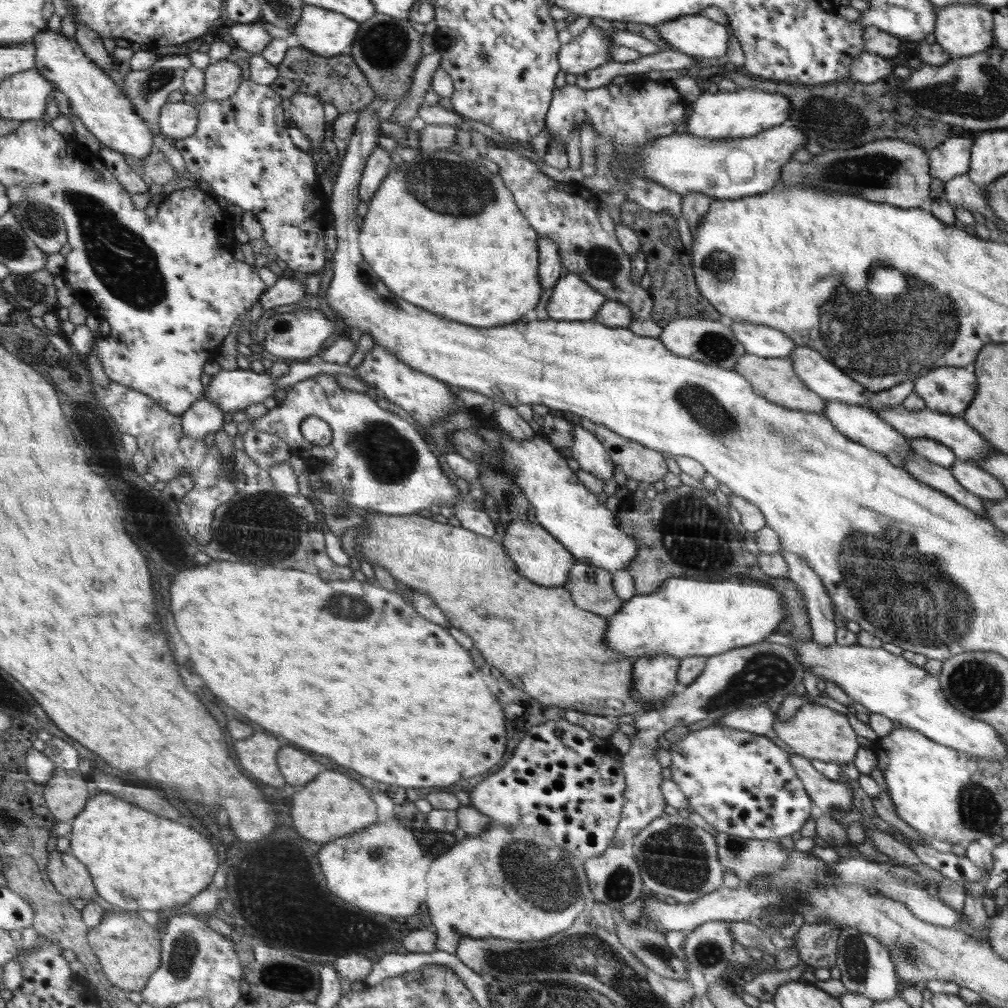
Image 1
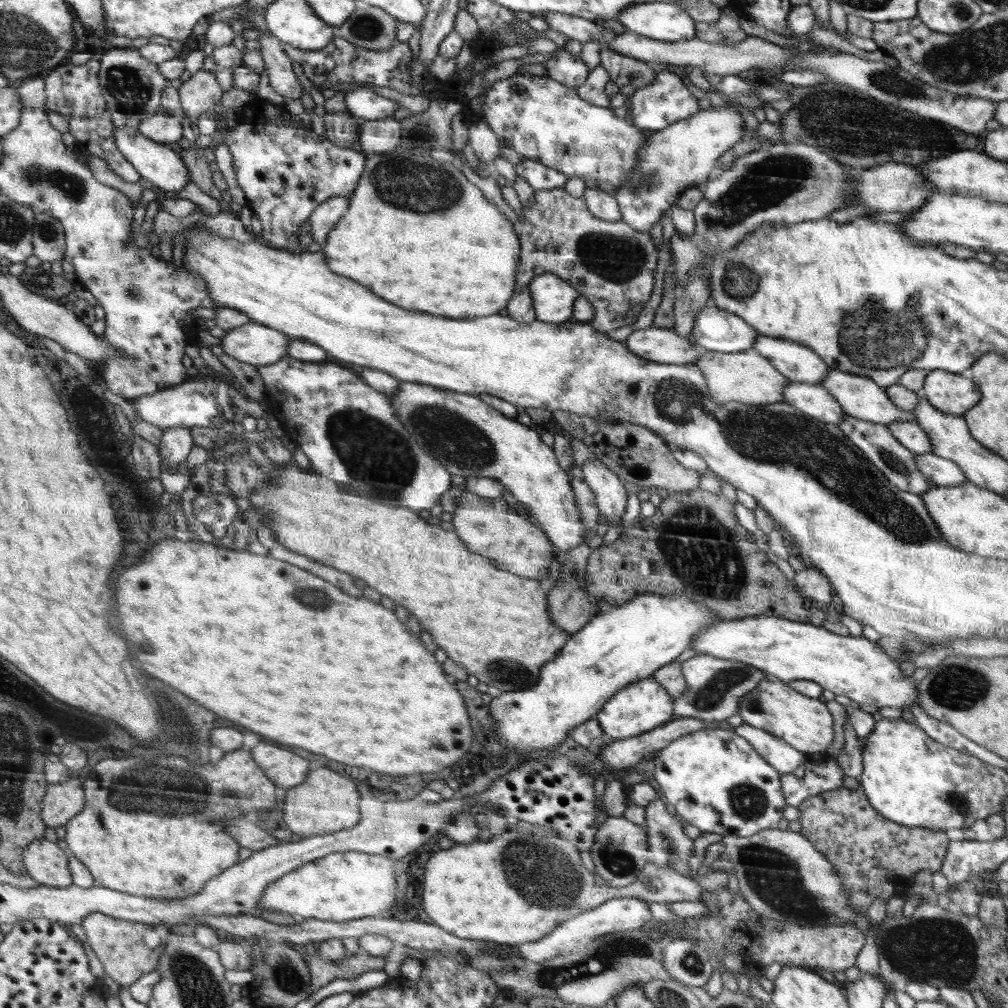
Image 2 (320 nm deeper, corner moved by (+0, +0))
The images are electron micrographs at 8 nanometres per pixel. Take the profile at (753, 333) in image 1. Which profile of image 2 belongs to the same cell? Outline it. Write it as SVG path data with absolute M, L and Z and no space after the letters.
M709 304L697 315L693 329L695 343L704 351L735 353L747 351L754 348L755 340L760 335L752 325L748 324L743 317L736 316L736 313L717 309Z

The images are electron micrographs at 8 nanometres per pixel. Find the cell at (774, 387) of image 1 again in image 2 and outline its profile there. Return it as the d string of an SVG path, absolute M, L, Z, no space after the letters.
M753 348L735 353L702 350L702 354L695 360L695 365L706 377L712 402L716 405L732 402L750 405L784 403L784 387L789 385L790 380L770 360L760 356Z

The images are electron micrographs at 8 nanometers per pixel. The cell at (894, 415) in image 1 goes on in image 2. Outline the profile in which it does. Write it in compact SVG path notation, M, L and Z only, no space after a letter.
M830 370L824 379L821 380L821 385L836 398L840 407L844 409L846 415L854 416L861 420L874 422L874 424L896 424L896 422L915 422L916 416L914 412L904 412L896 407L895 402L892 402L888 397L886 389L880 387L871 378L858 376L856 373L842 372L839 370Z

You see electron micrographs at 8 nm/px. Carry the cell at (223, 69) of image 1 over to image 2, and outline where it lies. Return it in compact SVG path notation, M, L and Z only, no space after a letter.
M201 69L188 81L179 84L183 106L180 112L186 114L191 122L198 122L208 108L218 104L223 89L218 83L218 78L214 78L214 74Z

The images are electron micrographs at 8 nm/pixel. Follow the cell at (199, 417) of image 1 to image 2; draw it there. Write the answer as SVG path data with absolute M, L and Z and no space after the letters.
M177 427L168 429L163 436L159 454L162 465L168 467L180 467L186 464L192 448L196 448L197 442L194 440L192 428Z

